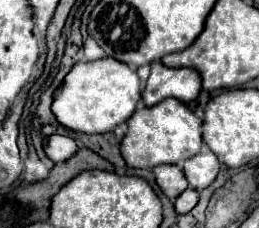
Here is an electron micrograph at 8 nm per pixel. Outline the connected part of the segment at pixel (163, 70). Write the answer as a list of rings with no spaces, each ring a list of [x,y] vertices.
[[[162,62],[150,64],[150,76],[142,90],[142,102],[154,106],[164,98],[176,98],[190,104],[202,90],[202,78],[196,68],[168,68]]]

